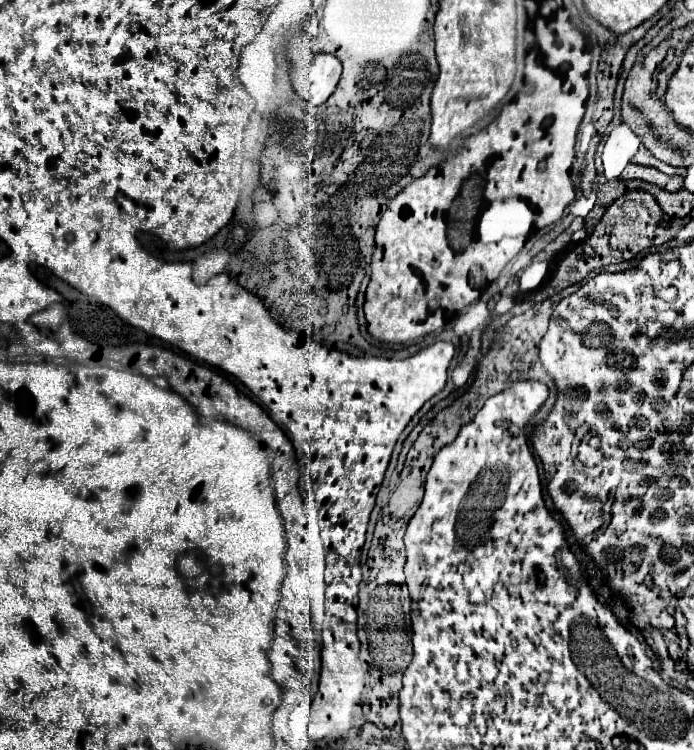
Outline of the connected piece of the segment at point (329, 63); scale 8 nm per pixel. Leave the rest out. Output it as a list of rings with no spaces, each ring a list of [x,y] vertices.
[[[302,34],[286,44],[286,56],[290,60],[290,80],[298,94],[312,106],[326,102],[338,84],[340,60],[326,52],[314,52]]]

